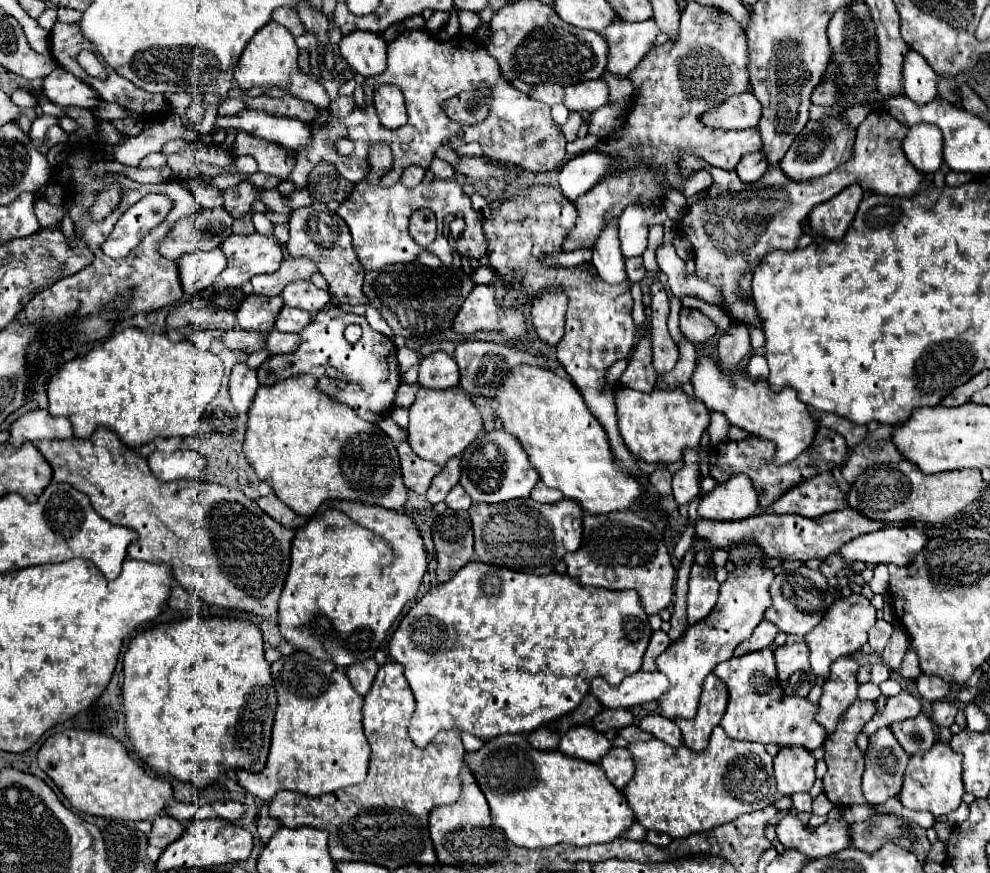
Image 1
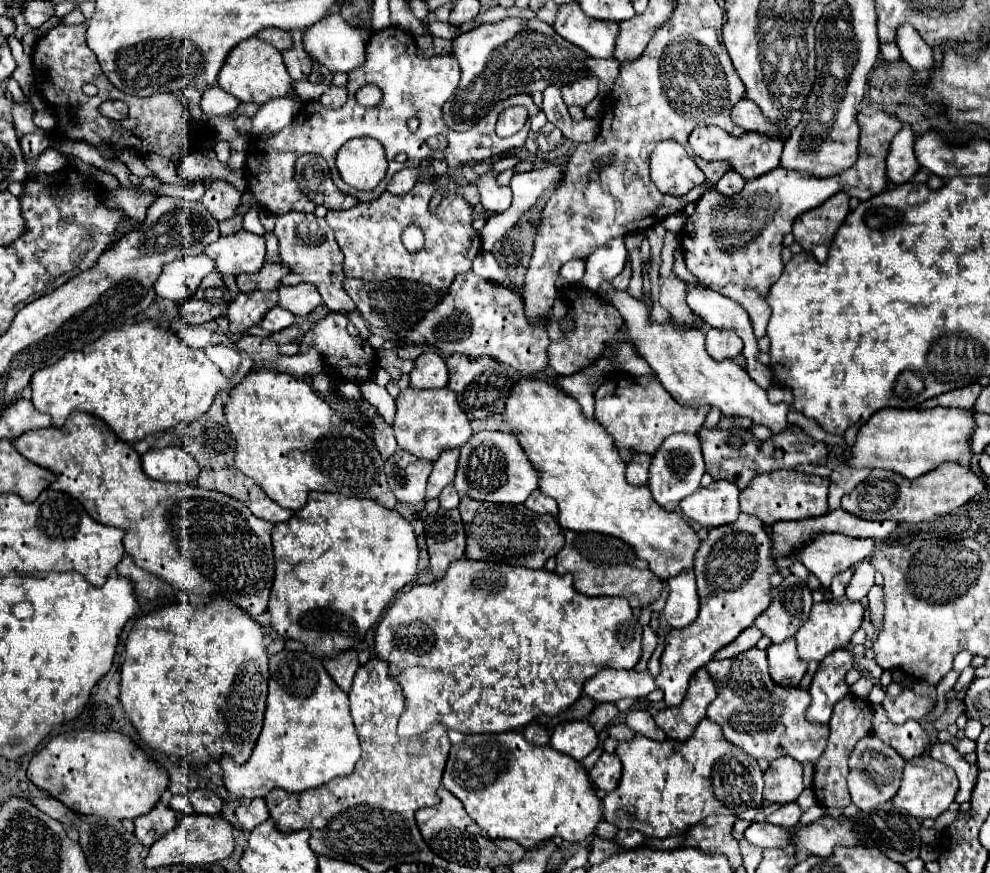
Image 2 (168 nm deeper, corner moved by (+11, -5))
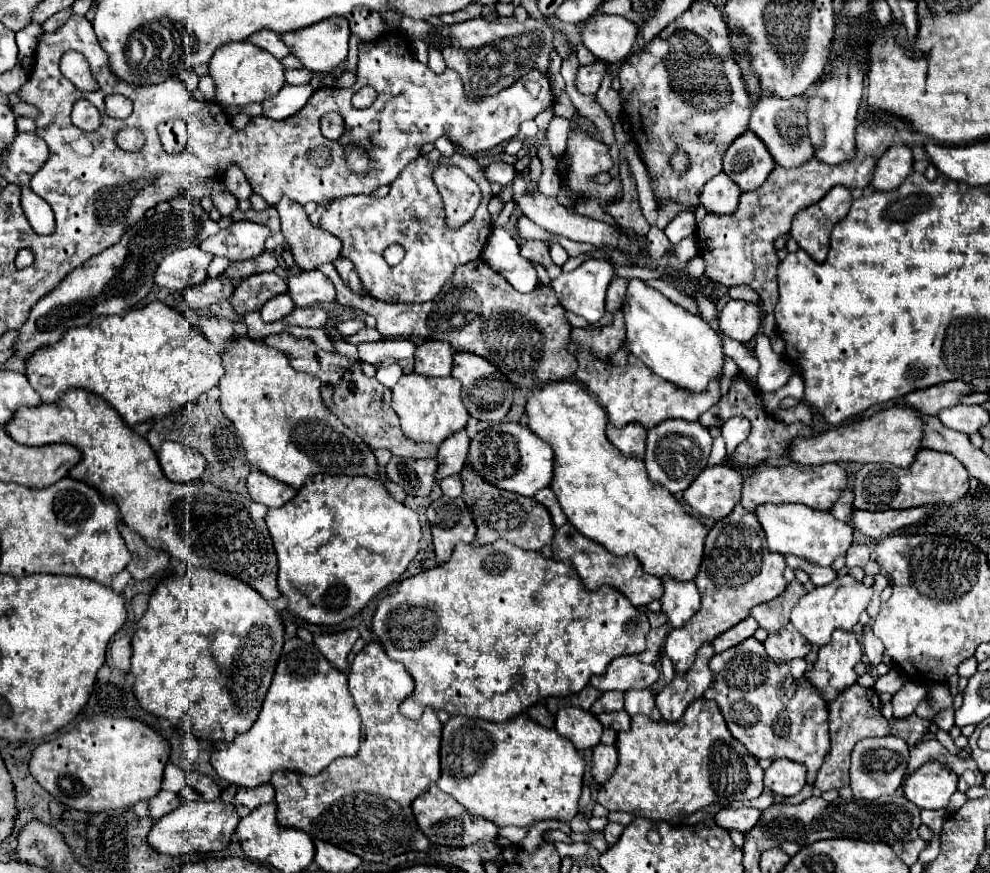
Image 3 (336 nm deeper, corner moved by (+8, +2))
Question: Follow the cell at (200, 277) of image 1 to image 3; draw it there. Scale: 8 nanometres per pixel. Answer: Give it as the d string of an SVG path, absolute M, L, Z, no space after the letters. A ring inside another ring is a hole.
M199 247L177 249L159 263L155 283L171 291L185 291L187 287L199 285L207 279L207 265L211 259L213 255L201 251Z

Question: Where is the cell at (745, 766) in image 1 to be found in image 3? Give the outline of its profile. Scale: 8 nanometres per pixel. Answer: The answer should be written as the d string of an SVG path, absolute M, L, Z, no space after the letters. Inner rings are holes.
M707 699L693 701L685 715L675 723L667 723L663 719L651 721L645 715L631 717L631 731L617 733L615 747L619 753L619 765L615 775L601 785L597 795L597 803L609 811L625 811L635 817L647 817L655 823L667 821L677 827L685 817L703 807L727 801L751 801L763 793L763 769L759 767L757 757L749 755L749 751L733 739L717 703Z

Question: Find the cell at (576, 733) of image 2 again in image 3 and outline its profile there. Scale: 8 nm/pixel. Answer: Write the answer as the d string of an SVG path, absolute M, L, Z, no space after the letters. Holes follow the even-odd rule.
M565 707L559 709L555 717L555 731L569 739L579 751L585 751L599 743L603 725L589 711L583 711L579 707Z

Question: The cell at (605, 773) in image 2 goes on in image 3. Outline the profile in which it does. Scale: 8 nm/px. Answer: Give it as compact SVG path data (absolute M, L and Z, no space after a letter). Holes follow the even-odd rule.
M599 743L593 749L593 769L591 769L591 773L593 773L595 783L603 785L603 783L607 783L611 779L611 775L617 769L617 759L619 759L619 755L617 755L613 745Z

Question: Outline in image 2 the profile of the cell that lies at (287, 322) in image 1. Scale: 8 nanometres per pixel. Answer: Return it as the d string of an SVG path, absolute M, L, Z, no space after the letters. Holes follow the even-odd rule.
M274 306L266 314L266 318L260 322L260 326L264 330L268 330L268 332L278 332L278 330L284 330L284 328L292 326L294 322L296 322L296 316L294 314L290 314L288 310L282 310L280 306Z

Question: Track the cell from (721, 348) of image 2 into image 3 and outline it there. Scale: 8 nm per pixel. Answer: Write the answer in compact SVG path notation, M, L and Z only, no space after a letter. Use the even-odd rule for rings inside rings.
M731 299L719 313L719 325L729 339L749 343L759 331L759 305Z

